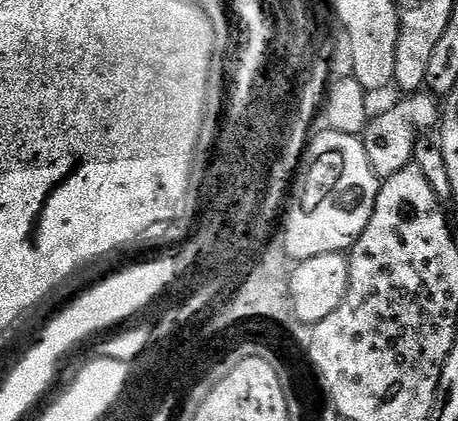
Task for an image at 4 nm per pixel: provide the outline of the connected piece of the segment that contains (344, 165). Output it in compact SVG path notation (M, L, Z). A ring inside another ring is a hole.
M329 129L311 138L306 154L302 157L302 165L288 192L288 202L284 207L284 223L286 228L282 231L282 243L285 254L291 260L301 261L320 257L324 253L346 253L354 243L368 229L368 221L372 221L372 213L376 209L376 197L380 180L368 161L366 147L361 138L348 133L336 133Z

